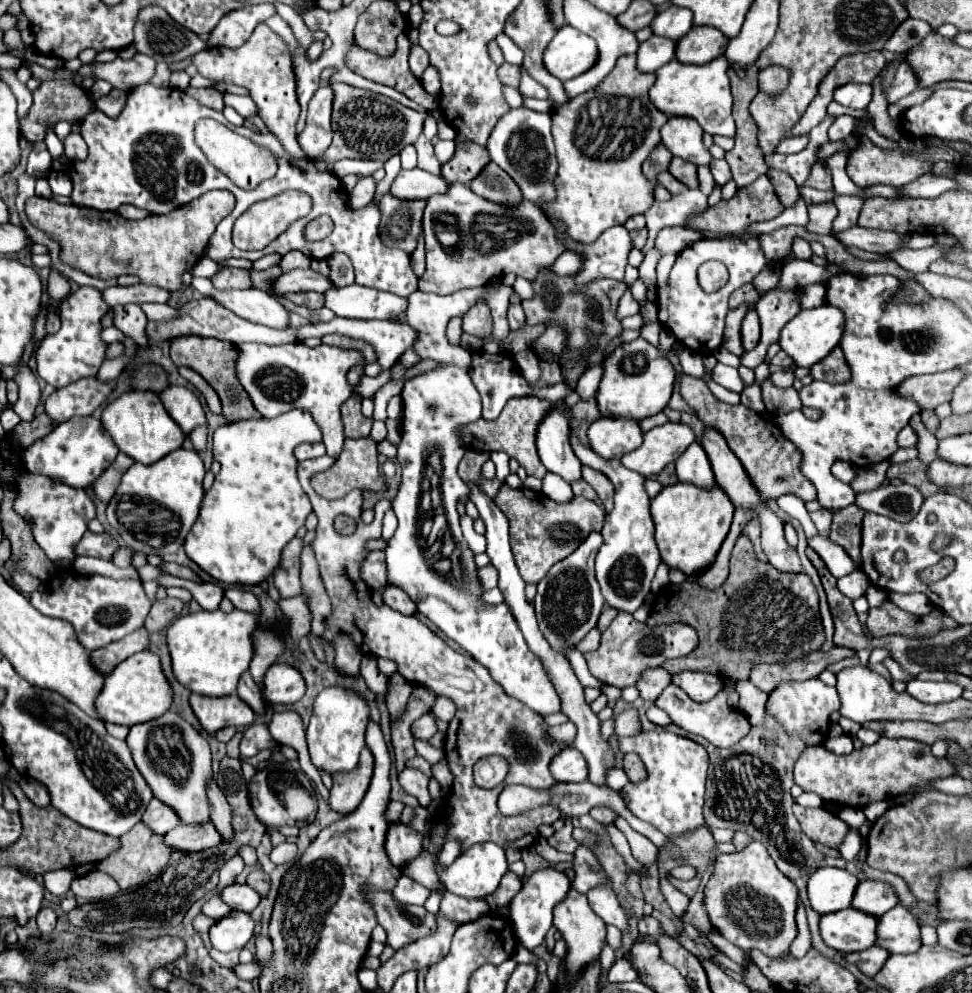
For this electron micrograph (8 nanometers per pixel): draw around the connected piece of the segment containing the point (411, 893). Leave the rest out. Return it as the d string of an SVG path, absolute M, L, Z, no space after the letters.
M400 877L390 893L392 897L398 897L400 903L410 903L410 905L424 905L424 901L430 895L430 891L424 885L412 881L410 877Z

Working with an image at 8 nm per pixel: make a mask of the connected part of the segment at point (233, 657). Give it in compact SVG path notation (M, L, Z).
M236 609L234 613L222 611L198 611L178 617L172 627L168 627L166 641L172 657L172 671L176 681L192 693L206 697L232 695L242 671L248 669L252 659L252 639L250 633L256 629L258 621L254 615Z

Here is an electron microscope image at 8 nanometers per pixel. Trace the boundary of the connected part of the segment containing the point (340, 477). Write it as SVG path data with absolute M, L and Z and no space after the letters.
M372 437L346 439L342 455L334 461L334 465L328 471L314 475L312 487L314 487L314 491L318 491L318 495L322 495L326 499L346 497L352 489L370 489L370 491L384 489L384 481L382 481L382 477L378 473L378 449L376 449L376 441Z

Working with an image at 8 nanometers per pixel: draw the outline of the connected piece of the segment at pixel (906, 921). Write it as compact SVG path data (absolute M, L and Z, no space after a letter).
M900 905L878 919L876 945L888 953L914 953L920 949L920 927L916 919Z

